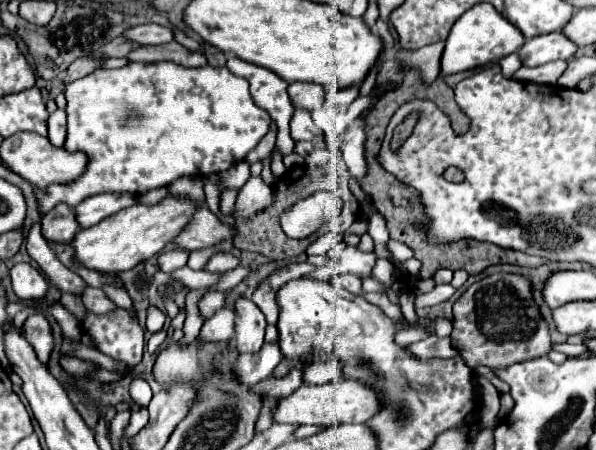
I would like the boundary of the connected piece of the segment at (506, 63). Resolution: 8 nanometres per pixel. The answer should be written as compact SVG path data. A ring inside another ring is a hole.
M510 54L510 56L506 56L506 58L502 58L502 60L500 60L500 66L502 66L504 76L506 76L506 78L512 78L512 76L514 76L514 72L522 66L522 62L520 62L518 54Z

